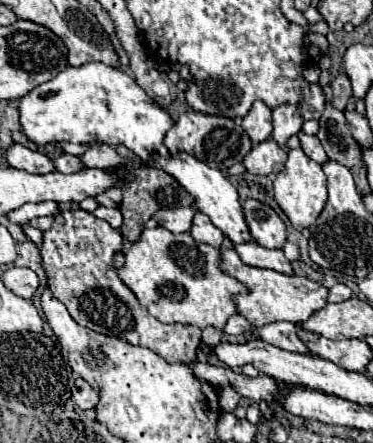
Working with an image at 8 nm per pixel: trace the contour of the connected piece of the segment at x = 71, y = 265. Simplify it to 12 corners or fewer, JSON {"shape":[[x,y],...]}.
{"shape":[[87,211],[43,233],[53,295],[83,327],[275,401],[277,381],[197,359],[201,329],[155,319],[119,279],[123,237]]}

